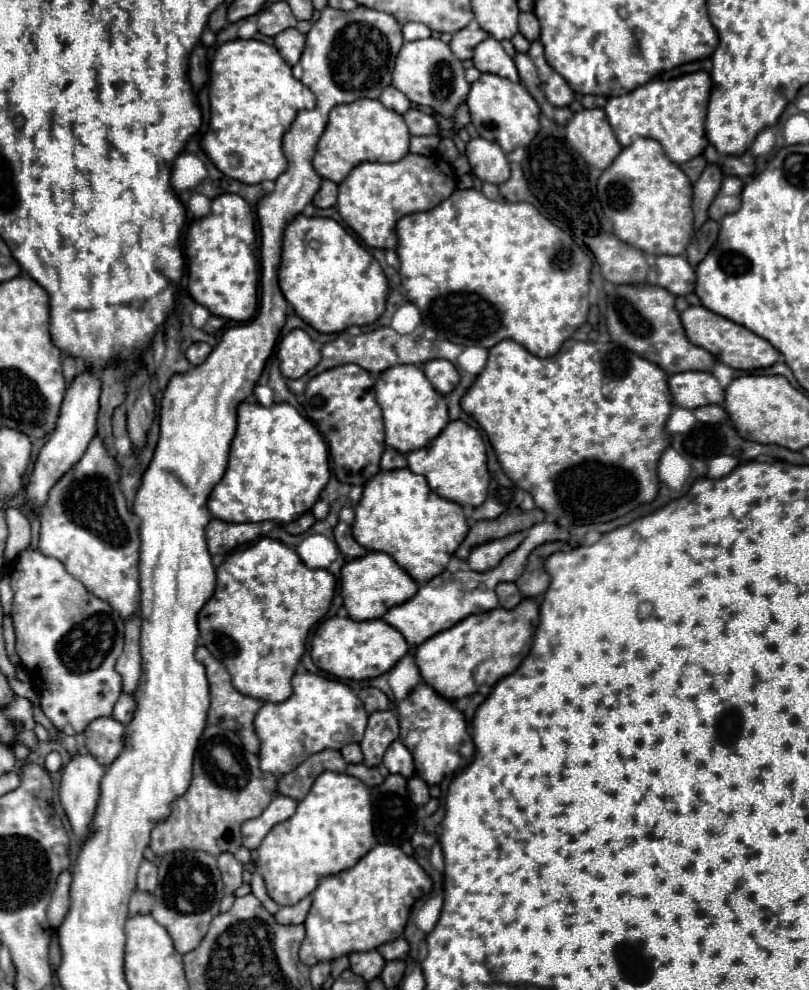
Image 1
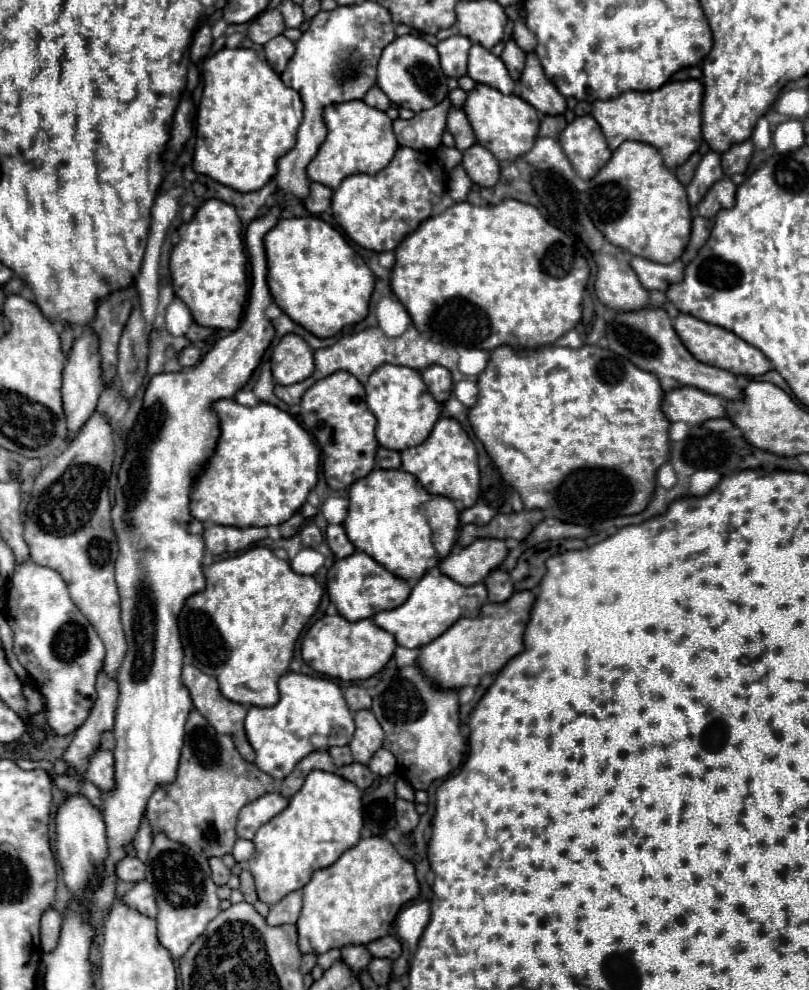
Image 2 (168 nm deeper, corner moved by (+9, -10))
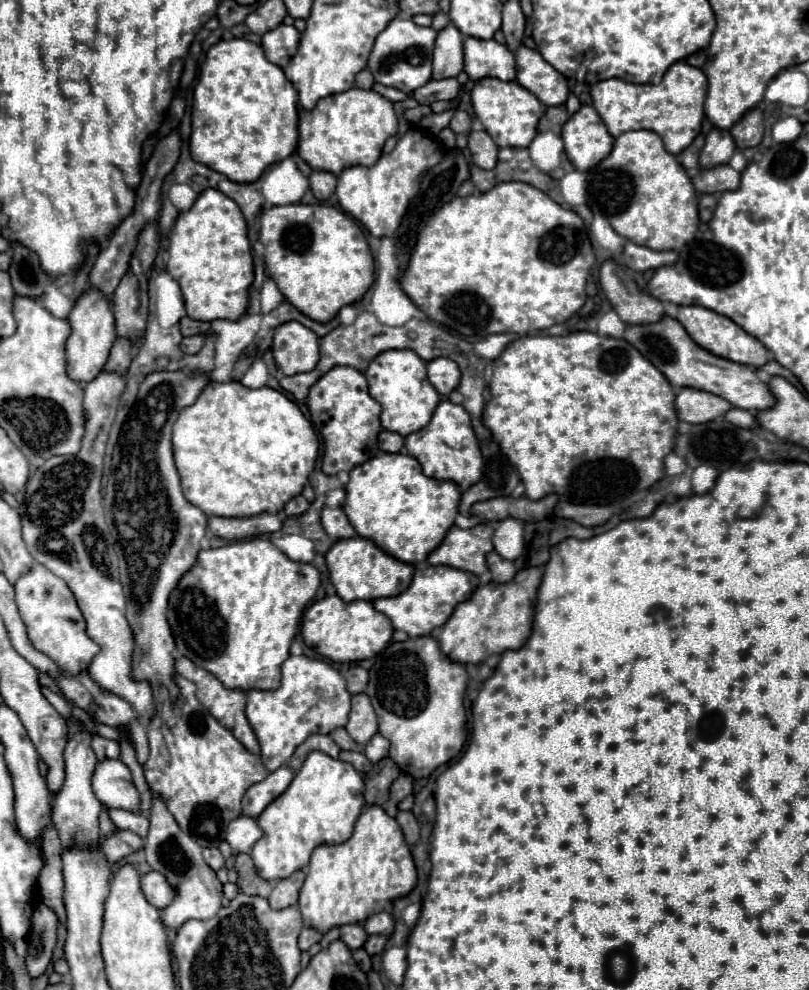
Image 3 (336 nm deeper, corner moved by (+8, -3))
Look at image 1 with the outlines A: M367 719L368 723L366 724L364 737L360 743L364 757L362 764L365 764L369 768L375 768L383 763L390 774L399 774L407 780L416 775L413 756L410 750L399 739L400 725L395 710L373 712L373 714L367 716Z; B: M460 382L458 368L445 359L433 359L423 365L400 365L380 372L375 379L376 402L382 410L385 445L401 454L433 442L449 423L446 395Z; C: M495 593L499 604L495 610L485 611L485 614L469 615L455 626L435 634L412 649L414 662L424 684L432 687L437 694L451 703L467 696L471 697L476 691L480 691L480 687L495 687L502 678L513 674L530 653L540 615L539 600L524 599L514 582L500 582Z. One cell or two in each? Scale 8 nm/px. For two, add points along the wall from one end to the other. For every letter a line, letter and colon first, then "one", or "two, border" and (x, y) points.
A: two, border (398, 739), (395, 739), (386, 748), (381, 760), (382, 762)
B: two, border (422, 365), (421, 368), (426, 379), (444, 396)
C: two, border (524, 599), (511, 609), (499, 607)

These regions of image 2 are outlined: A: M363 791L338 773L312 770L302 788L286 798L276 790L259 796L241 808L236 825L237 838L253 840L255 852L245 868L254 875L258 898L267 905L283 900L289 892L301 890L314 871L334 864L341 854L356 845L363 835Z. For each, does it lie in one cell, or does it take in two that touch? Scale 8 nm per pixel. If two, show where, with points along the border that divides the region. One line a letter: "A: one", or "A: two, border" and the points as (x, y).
A: two, border (289, 799), (287, 804), (277, 814), (255, 832), (252, 837), (253, 839)

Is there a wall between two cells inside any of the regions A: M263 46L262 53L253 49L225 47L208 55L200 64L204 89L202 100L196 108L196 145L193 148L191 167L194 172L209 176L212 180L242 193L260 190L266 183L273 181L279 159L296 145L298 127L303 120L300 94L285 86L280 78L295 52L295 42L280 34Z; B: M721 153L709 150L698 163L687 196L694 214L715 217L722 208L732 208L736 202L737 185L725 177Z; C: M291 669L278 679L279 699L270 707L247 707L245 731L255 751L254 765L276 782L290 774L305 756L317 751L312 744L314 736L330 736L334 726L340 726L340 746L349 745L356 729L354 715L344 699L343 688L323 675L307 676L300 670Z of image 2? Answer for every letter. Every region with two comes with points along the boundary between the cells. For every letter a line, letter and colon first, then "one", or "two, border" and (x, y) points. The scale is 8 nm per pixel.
A: two, border (262, 53), (264, 59), (279, 75)
B: two, border (725, 177), (718, 179), (705, 192), (693, 210)
C: one

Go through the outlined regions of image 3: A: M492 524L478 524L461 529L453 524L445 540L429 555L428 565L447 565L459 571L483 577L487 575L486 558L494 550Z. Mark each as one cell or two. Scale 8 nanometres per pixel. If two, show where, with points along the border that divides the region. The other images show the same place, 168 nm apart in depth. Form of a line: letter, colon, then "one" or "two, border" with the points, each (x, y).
A: one

